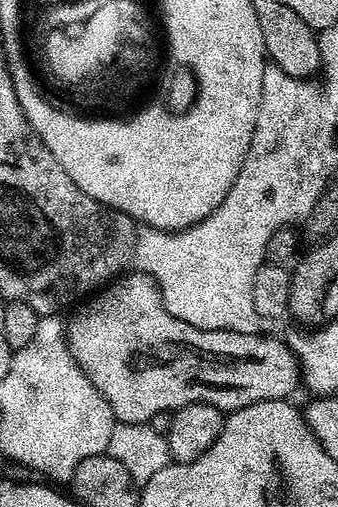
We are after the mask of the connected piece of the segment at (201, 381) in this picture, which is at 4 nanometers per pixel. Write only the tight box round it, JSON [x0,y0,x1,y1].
[64,269,300,424]

